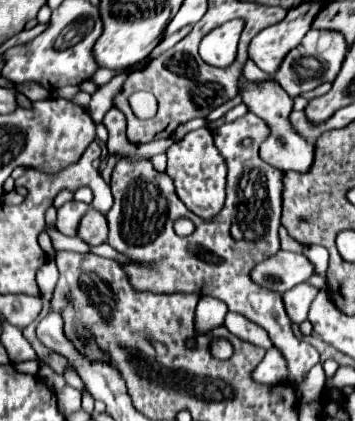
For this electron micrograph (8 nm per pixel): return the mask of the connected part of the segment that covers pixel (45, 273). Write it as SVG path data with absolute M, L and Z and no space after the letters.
M53 258L47 259L36 274L36 281L45 301L50 302L58 278L59 271L55 260Z

